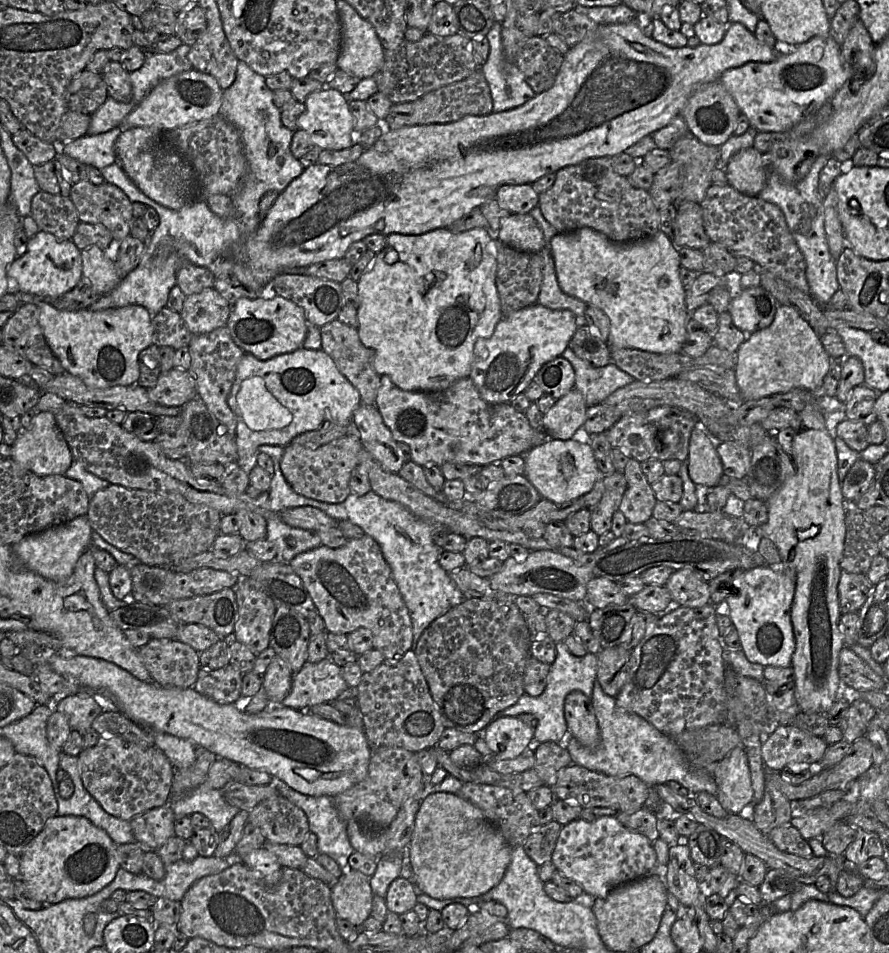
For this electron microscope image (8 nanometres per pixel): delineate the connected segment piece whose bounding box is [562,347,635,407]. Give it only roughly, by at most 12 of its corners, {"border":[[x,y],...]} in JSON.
{"border":[[569,347],[574,389],[588,407],[635,381],[613,363],[592,366]]}

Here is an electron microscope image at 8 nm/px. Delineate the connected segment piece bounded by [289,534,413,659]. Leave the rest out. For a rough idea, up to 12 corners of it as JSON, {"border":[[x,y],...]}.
{"border":[[365,534],[289,565],[325,631],[366,628],[385,659],[411,649],[409,611]]}

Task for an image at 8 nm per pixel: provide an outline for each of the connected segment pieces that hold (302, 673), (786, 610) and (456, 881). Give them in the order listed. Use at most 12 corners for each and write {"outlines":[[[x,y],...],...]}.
{"outlines":[[[329,657],[293,675],[282,705],[331,703],[349,686]],[[743,571],[725,603],[751,663],[790,667],[795,582]],[[453,793],[427,795],[406,853],[420,893],[476,897],[512,847]]]}

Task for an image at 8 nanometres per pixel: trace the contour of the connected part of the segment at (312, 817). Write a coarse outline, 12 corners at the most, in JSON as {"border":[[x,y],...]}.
{"border":[[273,777],[305,813],[318,852],[343,873],[355,851],[333,797],[301,794]]}

